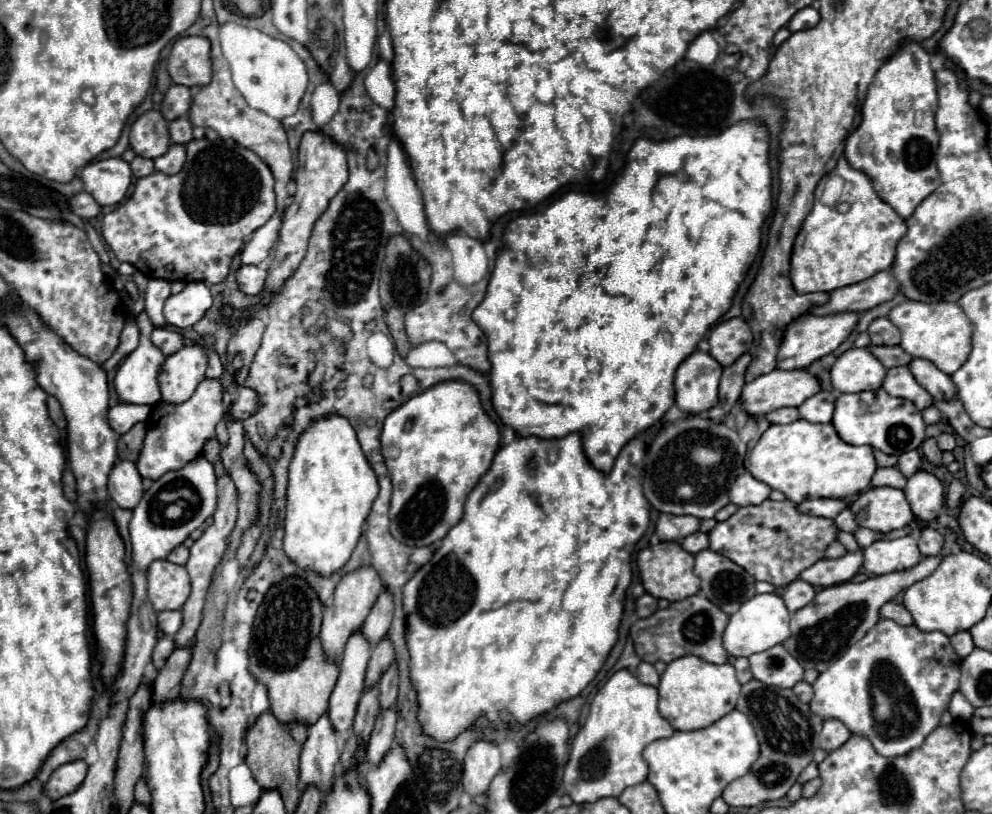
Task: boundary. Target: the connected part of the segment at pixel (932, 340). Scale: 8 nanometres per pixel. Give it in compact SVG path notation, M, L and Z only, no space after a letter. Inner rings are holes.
M904 301L894 307L888 319L900 329L902 343L900 347L910 353L912 357L922 357L932 361L938 369L952 375L956 369L964 365L970 355L970 337L972 337L972 323L958 307L958 303L920 303L920 301Z

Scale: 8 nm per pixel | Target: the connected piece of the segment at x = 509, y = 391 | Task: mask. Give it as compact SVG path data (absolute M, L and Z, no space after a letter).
M756 119L734 123L718 135L678 135L664 141L636 139L628 151L624 169L606 189L606 195L570 191L550 203L542 213L520 215L506 225L502 249L496 255L496 265L488 281L486 297L472 313L472 319L480 325L488 339L488 357L492 363L490 383L494 391L492 403L506 425L524 437L536 435L550 439L566 437L568 433L580 433L590 463L596 469L608 473L620 449L632 437L662 419L662 415L674 405L674 373L678 365L696 351L698 341L706 337L710 325L714 325L730 309L738 285L744 281L748 267L758 255L762 223L772 211L772 169L768 155L770 133L768 127Z

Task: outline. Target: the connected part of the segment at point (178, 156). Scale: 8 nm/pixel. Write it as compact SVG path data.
M170 145L168 153L164 153L162 157L158 157L154 161L154 167L156 167L156 171L162 171L166 175L176 175L176 171L182 169L184 159L186 159L184 145Z

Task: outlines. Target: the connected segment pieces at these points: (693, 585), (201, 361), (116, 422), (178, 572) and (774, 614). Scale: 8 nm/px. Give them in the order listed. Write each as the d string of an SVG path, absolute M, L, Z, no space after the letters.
M666 541L666 543L658 543L642 549L638 553L636 563L638 563L640 579L646 593L650 593L656 599L682 601L700 591L700 579L694 575L694 555L684 551L676 541Z
M200 343L184 345L168 355L160 367L158 383L166 403L184 403L192 397L198 383L206 377L208 351Z
M118 403L108 411L108 421L110 427L118 433L124 435L126 431L132 429L134 423L138 421L148 421L150 417L150 407L148 405L128 405L128 403Z
M166 559L152 561L148 567L148 597L156 611L180 609L190 595L190 577L186 567Z
M776 593L754 595L746 603L742 603L742 607L734 615L730 615L730 621L724 631L724 649L732 657L750 657L754 653L766 651L766 649L782 643L784 639L788 639L788 635L790 635L788 621L790 621L790 613L780 595L776 595Z

